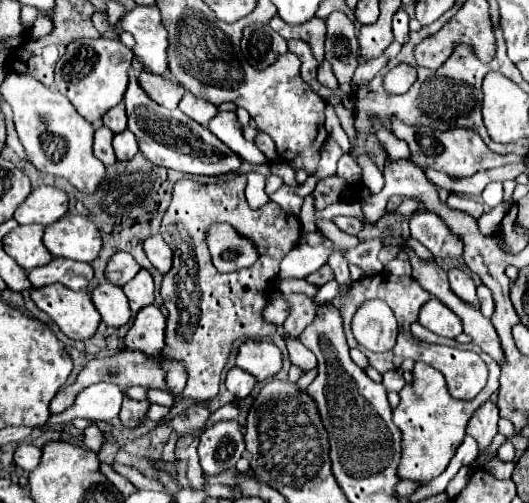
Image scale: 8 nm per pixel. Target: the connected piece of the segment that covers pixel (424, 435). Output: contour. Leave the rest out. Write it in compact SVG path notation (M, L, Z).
M419 323L411 325L411 333L417 339L421 339L421 341L447 343L447 345L453 345L453 347L459 347L459 349L475 351L487 363L487 367L489 367L489 381L487 381L485 389L473 401L453 399L449 395L449 391L445 391L447 385L445 385L443 375L437 369L433 369L431 365L427 365L427 363L415 363L413 383L409 383L405 387L405 391L399 391L401 403L393 411L393 421L395 421L395 425L401 431L401 463L397 467L397 475L399 475L399 479L417 481L419 487L423 487L423 485L427 485L429 481L433 481L435 477L439 477L447 469L447 465L449 465L451 457L455 455L457 447L463 443L465 427L467 427L471 415L481 407L481 403L485 403L499 389L499 365L489 355L485 354L480 347L477 347L475 343L459 345L453 339L437 337L435 333L427 331Z

